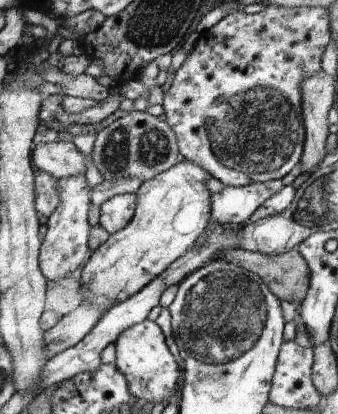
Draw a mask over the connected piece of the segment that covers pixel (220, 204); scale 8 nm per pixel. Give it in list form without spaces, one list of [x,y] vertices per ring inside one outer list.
[[[281,180],[224,186],[222,191],[212,193],[212,219],[215,224],[226,227],[244,226],[270,197],[282,189],[284,181]]]

